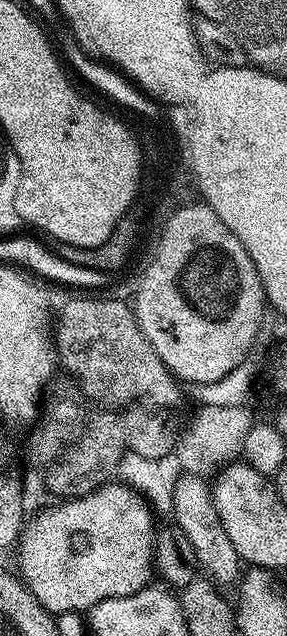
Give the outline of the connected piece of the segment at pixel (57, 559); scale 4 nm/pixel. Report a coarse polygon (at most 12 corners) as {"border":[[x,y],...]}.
{"border":[[125,482],[54,502],[17,545],[51,614],[155,579],[155,513]]}

